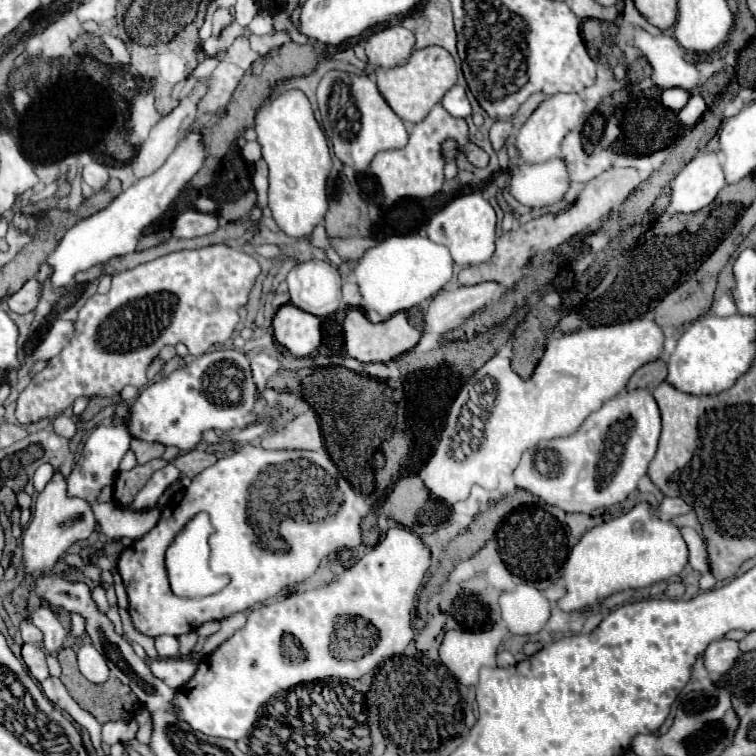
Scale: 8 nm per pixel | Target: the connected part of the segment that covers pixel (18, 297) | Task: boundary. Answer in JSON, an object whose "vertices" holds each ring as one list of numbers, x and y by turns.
{"vertices":[[33,277,33,279,29,279,15,295,11,295,11,297,7,299,9,309,11,309,13,313,19,313,19,315,31,313,31,311,35,311,35,307,39,305,41,293,43,293,43,283,39,283,39,281]]}

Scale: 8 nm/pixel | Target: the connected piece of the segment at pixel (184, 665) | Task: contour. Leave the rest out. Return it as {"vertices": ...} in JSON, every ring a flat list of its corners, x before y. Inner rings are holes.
{"vertices":[[177,657,177,659,157,659,149,667,151,667,155,677,165,681,173,689,183,687,195,675,195,669,197,669,197,665,193,665,189,659,181,659,181,657]]}

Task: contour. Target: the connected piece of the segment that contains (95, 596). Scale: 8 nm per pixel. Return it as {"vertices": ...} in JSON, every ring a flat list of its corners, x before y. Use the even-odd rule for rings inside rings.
{"vertices":[[101,585,92,590,92,599,97,604,99,611,106,614,110,605,107,601,106,591]]}

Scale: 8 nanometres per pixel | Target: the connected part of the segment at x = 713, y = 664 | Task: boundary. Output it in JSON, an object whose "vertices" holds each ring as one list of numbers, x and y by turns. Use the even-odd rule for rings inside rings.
{"vertices":[[731,639,713,641,705,649,705,653,703,653,705,667,711,673,725,673,725,671,729,671,737,657,739,657,739,643,731,641]]}

